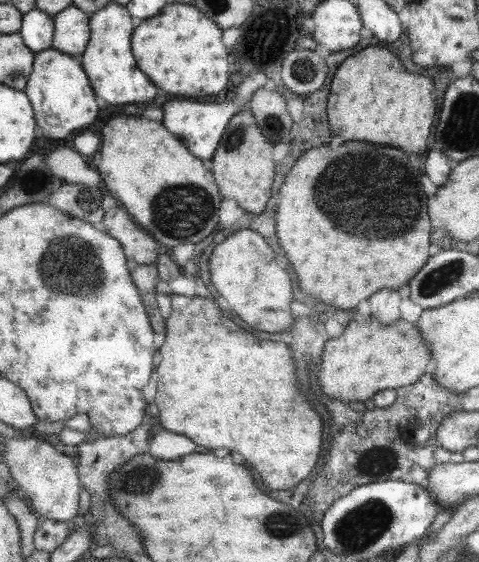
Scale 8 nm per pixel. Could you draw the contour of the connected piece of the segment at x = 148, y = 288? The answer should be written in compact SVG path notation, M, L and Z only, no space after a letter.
M154 264L134 265L131 276L135 288L138 289L139 297L146 307L148 317L151 318L152 330L158 334L165 333L165 320L158 314L158 308L154 301L157 267Z

